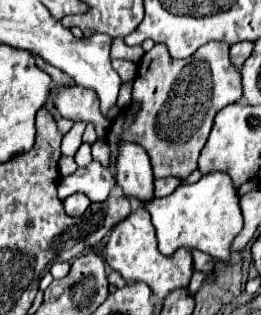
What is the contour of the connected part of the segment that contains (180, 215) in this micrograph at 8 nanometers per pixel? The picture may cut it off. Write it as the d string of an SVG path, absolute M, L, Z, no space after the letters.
M227 173L203 175L197 183L183 183L175 193L153 199L147 205L151 221L157 229L159 251L173 255L177 249L199 249L217 261L227 263L231 259L231 241L243 229L243 215L239 209L239 195Z

